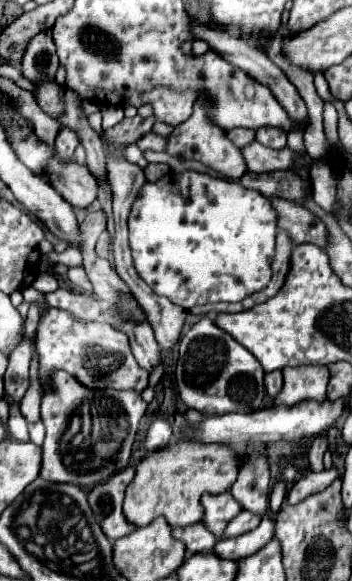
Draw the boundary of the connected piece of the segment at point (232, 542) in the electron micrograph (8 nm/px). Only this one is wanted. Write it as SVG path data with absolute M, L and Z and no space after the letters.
M266 516L262 524L246 534L240 534L236 538L222 538L214 544L212 552L224 560L240 560L244 556L250 556L260 546L264 546L274 536L274 522Z

